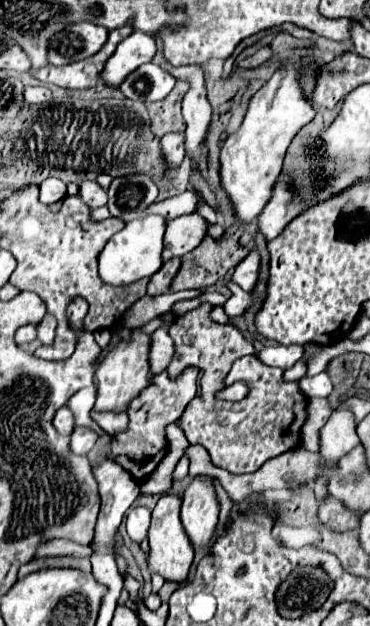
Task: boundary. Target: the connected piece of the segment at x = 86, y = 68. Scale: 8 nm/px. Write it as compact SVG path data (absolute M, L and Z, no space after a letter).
M127 23L121 29L113 29L113 31L109 31L107 43L93 57L89 57L85 61L63 65L63 67L45 65L37 73L33 73L31 77L35 77L41 83L51 83L51 85L65 87L65 89L87 89L87 87L95 87L97 81L99 81L99 75L101 75L101 71L103 71L103 67L107 63L107 59L113 55L117 43L121 39L125 39L131 31L133 31L133 23Z

